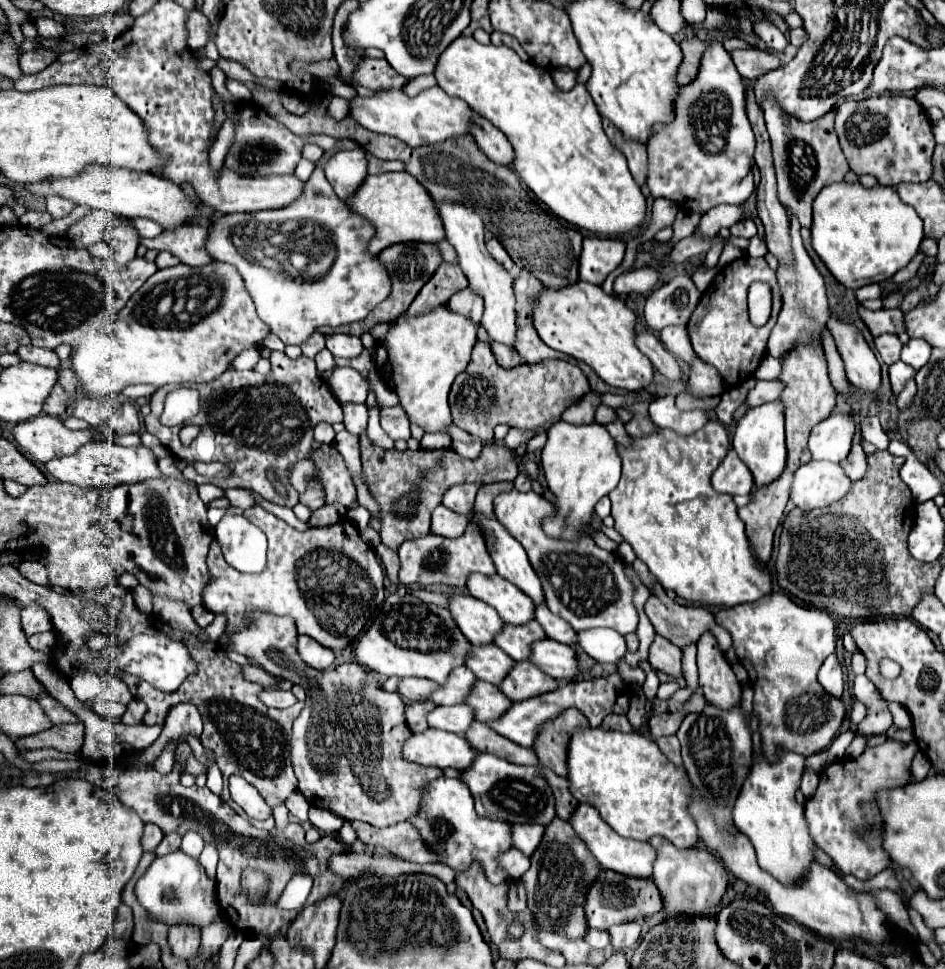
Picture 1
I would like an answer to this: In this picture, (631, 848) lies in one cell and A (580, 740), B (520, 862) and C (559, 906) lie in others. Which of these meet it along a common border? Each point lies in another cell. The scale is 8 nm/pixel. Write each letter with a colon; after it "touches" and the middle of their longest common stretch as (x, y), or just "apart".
A: touches (610, 825)
B: apart
C: touches (586, 844)

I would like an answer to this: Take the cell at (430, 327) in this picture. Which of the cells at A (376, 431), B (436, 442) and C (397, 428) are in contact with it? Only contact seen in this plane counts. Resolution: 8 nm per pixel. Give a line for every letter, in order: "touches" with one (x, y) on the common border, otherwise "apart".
A: apart
B: touches (438, 432)
C: touches (406, 413)

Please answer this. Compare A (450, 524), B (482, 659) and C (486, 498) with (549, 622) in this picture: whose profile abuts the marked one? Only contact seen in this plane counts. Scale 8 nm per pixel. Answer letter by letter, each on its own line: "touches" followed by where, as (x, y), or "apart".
A: apart
B: apart
C: apart

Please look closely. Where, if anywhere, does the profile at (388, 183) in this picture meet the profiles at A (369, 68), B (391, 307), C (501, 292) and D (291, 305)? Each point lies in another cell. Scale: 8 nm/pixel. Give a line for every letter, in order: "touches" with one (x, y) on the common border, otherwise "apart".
A: apart
B: touches (407, 242)
C: touches (441, 220)
D: touches (370, 223)

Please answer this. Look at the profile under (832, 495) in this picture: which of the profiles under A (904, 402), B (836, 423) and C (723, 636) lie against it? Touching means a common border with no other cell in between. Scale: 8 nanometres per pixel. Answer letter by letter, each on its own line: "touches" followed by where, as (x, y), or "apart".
A: apart
B: touches (825, 460)
C: apart

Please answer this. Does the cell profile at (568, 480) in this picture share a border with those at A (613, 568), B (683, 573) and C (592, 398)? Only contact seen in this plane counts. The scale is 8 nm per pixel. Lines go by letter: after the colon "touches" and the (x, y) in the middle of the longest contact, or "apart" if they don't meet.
A: touches (554, 536)
B: touches (621, 468)
C: touches (577, 424)

